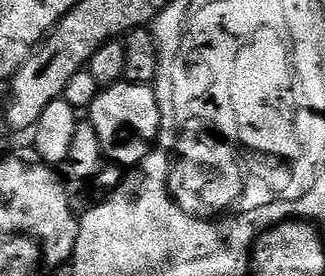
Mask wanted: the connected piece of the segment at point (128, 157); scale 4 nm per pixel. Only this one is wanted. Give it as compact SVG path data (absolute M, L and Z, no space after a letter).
M115 82L112 86L101 89L99 96L86 111L87 121L94 124L94 132L102 140L105 159L109 163L131 168L146 156L157 144L160 126L158 96L151 85L143 82Z

